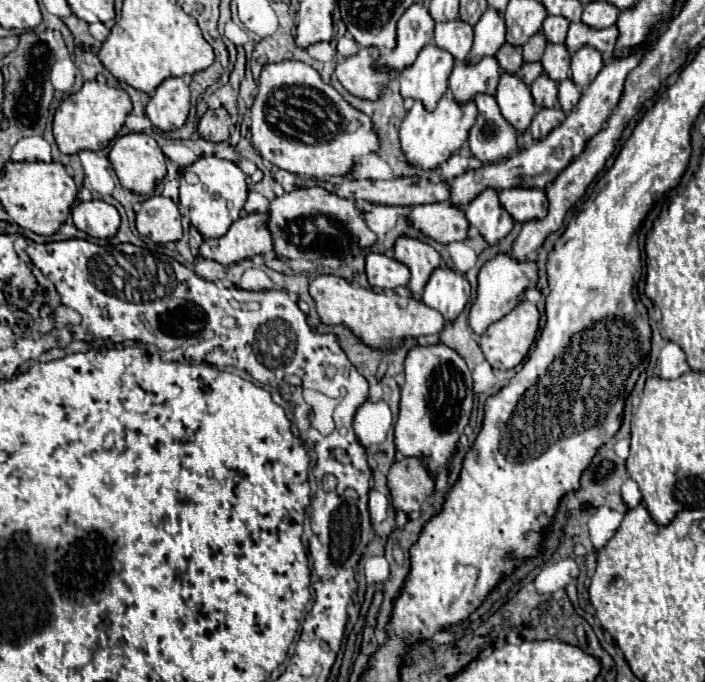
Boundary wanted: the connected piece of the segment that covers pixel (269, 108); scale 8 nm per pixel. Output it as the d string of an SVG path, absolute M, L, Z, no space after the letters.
M298 60L266 64L258 78L250 136L256 152L270 164L316 180L342 176L356 156L378 150L378 136L366 114L352 108L320 74Z

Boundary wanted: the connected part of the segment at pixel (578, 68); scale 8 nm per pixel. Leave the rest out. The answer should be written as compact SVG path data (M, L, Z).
M592 46L580 48L572 56L572 62L570 62L570 72L572 72L570 78L572 78L572 82L578 88L586 88L598 76L598 72L602 70L602 64L604 64L604 58L596 48L592 48Z

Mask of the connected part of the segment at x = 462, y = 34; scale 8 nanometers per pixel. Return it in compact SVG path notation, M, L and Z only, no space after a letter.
M462 20L438 22L434 26L434 46L450 52L456 62L464 62L470 54L474 28Z

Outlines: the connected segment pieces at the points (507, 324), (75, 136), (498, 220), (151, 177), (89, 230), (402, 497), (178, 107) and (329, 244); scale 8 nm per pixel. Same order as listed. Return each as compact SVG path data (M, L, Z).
M522 300L510 314L506 314L502 320L494 322L482 336L480 336L480 350L484 352L486 360L490 362L492 368L498 370L510 370L514 366L518 366L524 356L528 354L528 348L532 346L536 332L538 332L538 322L540 322L540 314L536 304Z
M84 82L80 92L62 100L54 114L52 131L62 154L78 154L82 150L102 150L124 126L126 116L132 110L130 96L122 88L112 88L100 82Z
M492 188L484 190L468 204L466 220L480 232L488 246L496 246L514 226L514 220L498 202L498 192Z
M126 134L126 136L120 136L114 146L110 148L110 164L116 172L116 176L120 178L120 184L134 192L134 194L152 194L156 184L166 176L166 156L162 154L160 146L156 144L156 140L148 134Z
M104 200L76 204L72 210L72 218L74 218L74 224L78 230L82 230L88 236L98 238L98 240L112 238L120 228L118 210Z
M404 458L390 468L388 488L394 510L410 516L412 512L420 512L434 490L434 482L418 458Z
M168 78L150 98L146 114L150 122L162 132L182 128L190 110L190 88L182 78Z
M322 186L300 188L280 198L274 198L266 210L268 230L272 234L274 252L286 260L322 260L322 258L350 258L368 250L378 236L366 226L362 210L354 200L346 200L328 192Z

